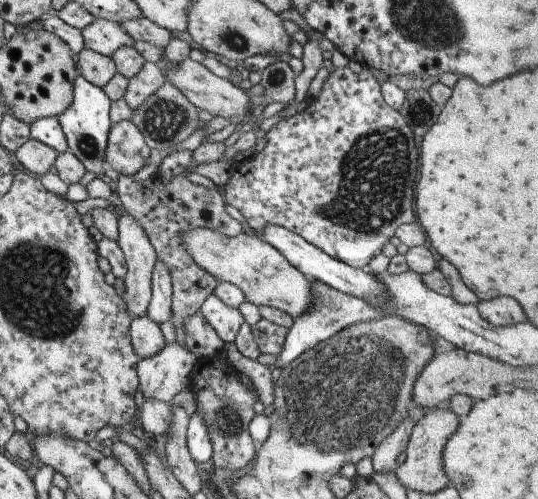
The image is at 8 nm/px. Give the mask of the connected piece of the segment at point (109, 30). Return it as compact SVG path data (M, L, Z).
M94 19L80 32L84 47L107 57L120 47L132 47L136 42L117 22L104 19Z

